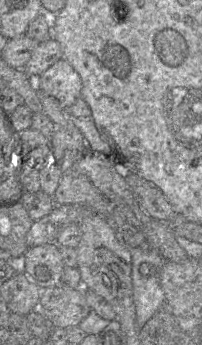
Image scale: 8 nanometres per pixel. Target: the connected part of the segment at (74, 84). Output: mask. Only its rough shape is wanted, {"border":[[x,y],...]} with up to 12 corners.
{"border":[[65,59],[35,82],[65,109],[81,98],[81,77]]}

